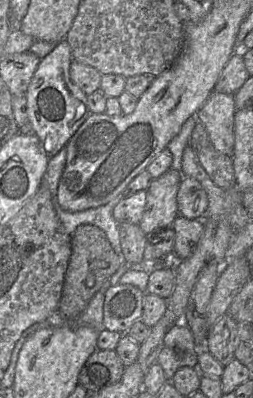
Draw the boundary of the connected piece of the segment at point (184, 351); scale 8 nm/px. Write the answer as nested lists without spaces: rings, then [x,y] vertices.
[[[176,322],[164,337],[163,348],[155,363],[159,364],[170,381],[182,367],[197,368],[199,349],[193,334],[185,323]]]

